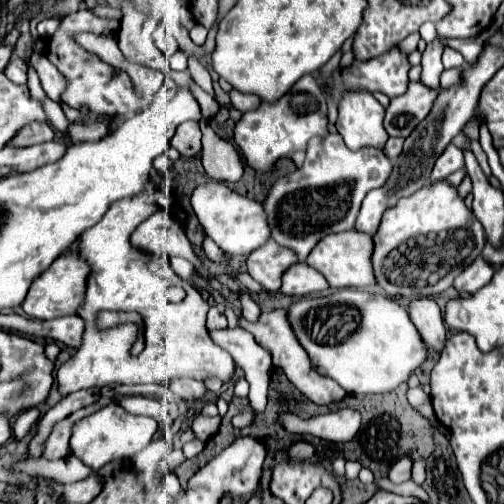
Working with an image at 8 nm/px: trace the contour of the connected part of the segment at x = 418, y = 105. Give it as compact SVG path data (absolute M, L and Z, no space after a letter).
M410 82L408 90L390 100L386 108L386 132L390 136L410 136L410 132L420 124L432 110L434 100L438 98L440 88L428 88L422 82Z

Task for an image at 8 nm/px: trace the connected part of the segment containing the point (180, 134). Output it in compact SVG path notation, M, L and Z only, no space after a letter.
M186 121L176 128L170 144L182 156L197 156L202 150L202 133L199 122Z

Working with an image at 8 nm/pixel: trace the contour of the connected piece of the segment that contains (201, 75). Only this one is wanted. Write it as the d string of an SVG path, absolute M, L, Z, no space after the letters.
M188 55L188 70L193 80L208 94L215 96L213 89L213 80L207 69L200 64L200 61L194 55Z

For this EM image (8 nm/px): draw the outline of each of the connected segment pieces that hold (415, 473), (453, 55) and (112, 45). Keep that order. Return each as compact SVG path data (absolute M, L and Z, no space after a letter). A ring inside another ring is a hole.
M420 458L414 462L414 468L412 468L412 480L416 484L422 484L426 480L426 458Z
M445 48L442 54L442 64L444 64L444 68L456 68L456 66L464 64L464 58L458 50Z
M82 32L82 34L76 34L74 40L84 50L88 50L88 52L96 54L98 58L102 58L106 64L110 64L114 68L122 68L122 70L128 68L128 62L124 60L124 56L118 48L118 42L114 38L104 38L104 36L98 36L94 32Z

